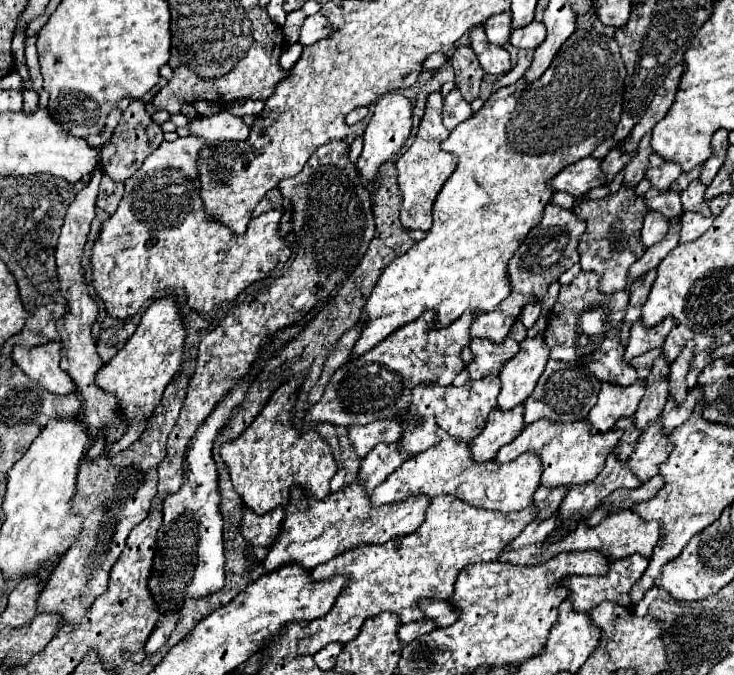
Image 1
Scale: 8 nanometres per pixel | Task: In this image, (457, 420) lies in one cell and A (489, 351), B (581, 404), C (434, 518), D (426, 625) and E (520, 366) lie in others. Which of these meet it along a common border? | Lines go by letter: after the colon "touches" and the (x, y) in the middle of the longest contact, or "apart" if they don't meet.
A: touches (484, 376)
B: apart
C: apart
D: apart
E: touches (499, 391)

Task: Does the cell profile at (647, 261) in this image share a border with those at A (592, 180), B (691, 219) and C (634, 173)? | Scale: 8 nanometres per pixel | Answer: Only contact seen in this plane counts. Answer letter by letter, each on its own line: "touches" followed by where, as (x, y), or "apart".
A: apart
B: touches (680, 228)
C: apart

